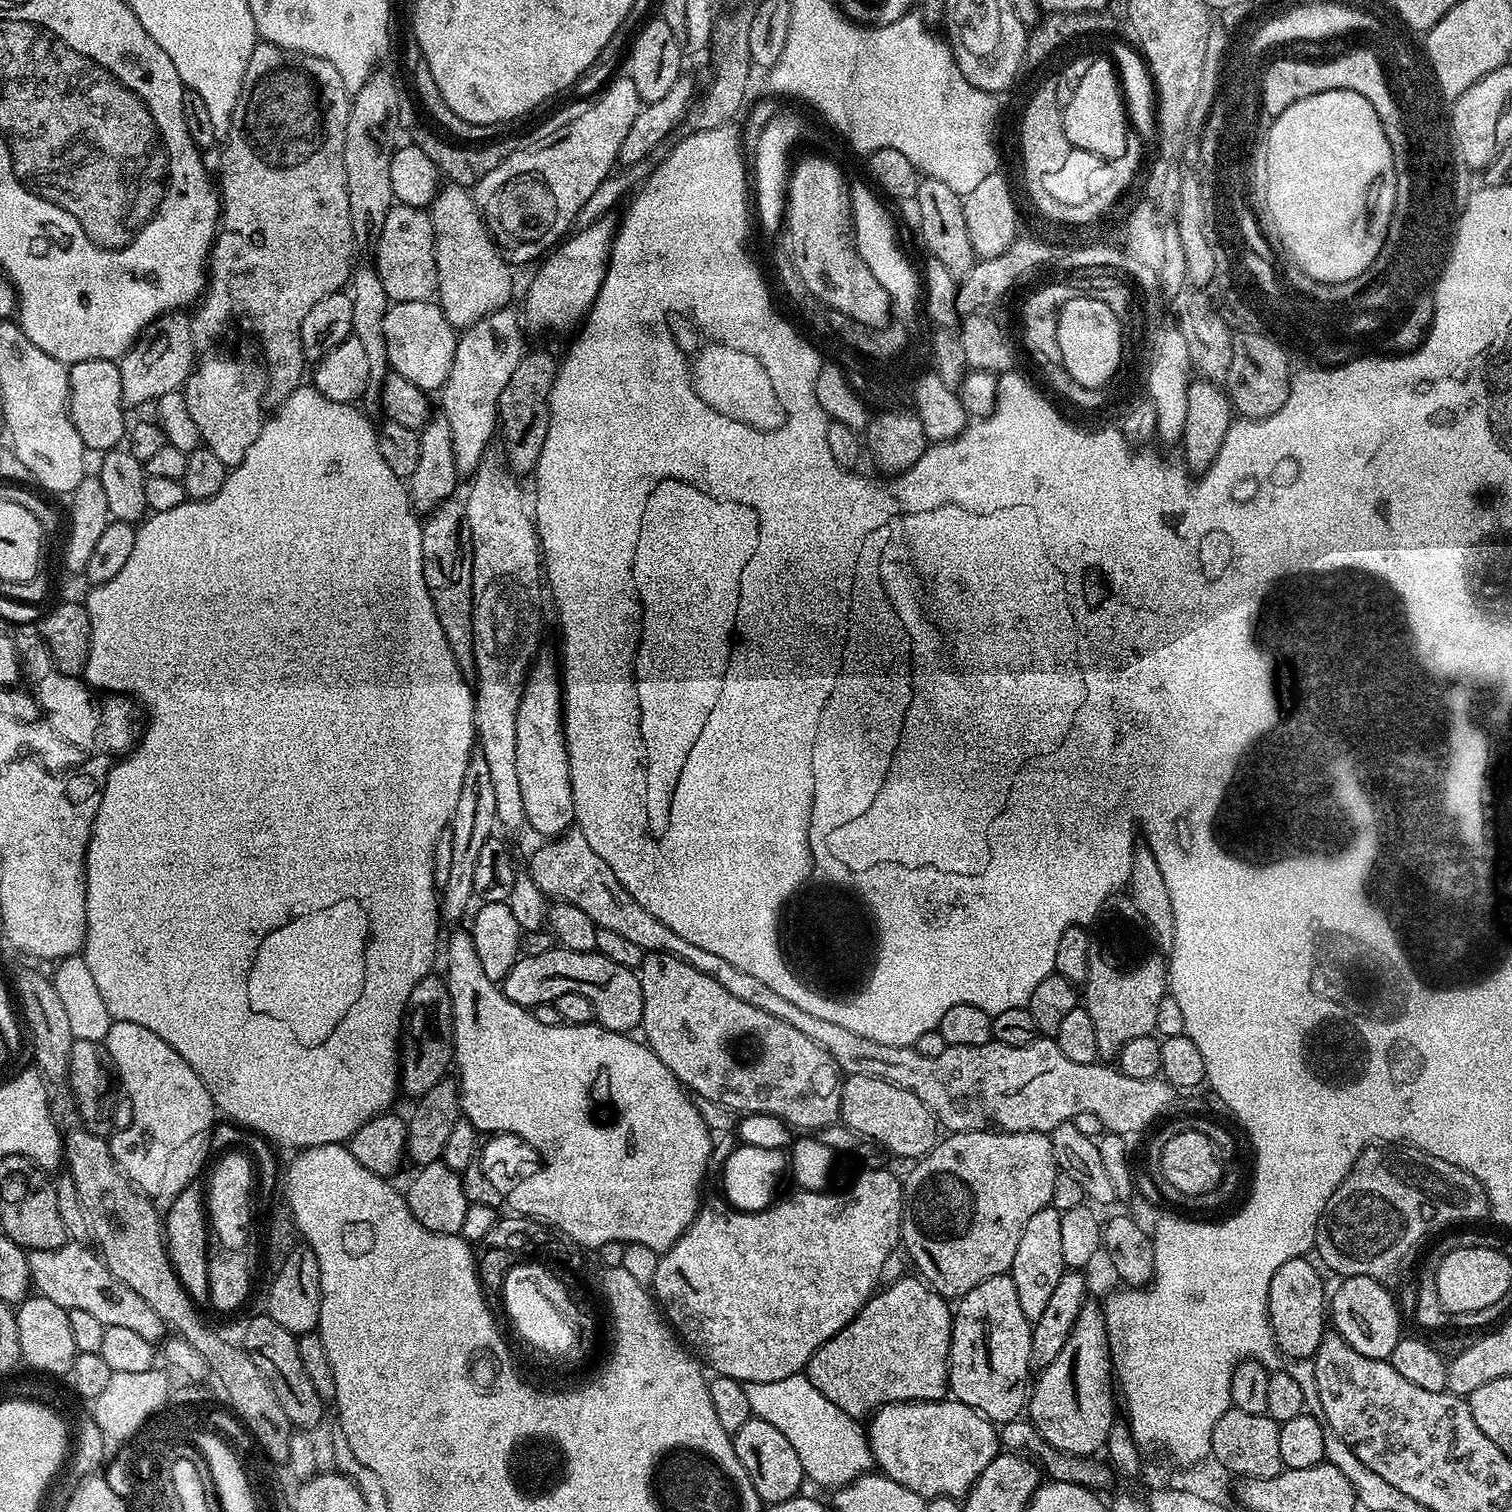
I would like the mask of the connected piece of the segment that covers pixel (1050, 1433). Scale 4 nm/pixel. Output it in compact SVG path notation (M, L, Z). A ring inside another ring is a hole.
M1085 1302L1078 1314L1078 1322L1074 1322L1074 1330L1070 1330L1070 1338L1066 1338L1066 1346L1050 1366L1039 1369L1037 1378L1030 1388L1026 1405L1027 1415L1031 1423L1040 1431L1045 1444L1056 1448L1059 1452L1067 1452L1069 1456L1089 1457L1092 1453L1105 1447L1108 1443L1110 1426L1114 1423L1112 1416L1118 1412L1118 1400L1114 1395L1114 1373L1112 1371L1112 1353L1108 1350L1108 1331L1104 1321L1104 1309L1099 1303Z

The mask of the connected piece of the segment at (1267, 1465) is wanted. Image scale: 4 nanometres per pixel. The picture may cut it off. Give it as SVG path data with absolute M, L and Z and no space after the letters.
M1231 1406L1225 1407L1222 1418L1216 1420L1214 1434L1210 1437L1210 1456L1221 1469L1237 1472L1237 1477L1253 1476L1254 1478L1274 1478L1283 1472L1282 1449L1278 1443L1280 1425L1267 1414L1246 1414L1246 1410L1238 1410Z

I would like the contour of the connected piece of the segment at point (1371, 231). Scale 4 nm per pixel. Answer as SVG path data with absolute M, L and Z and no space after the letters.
M1326 90L1313 96L1303 96L1294 102L1282 114L1271 121L1273 124L1266 128L1266 151L1262 156L1262 180L1264 176L1264 200L1268 203L1268 212L1272 215L1272 224L1280 235L1286 251L1292 255L1291 262L1297 269L1303 271L1318 283L1346 283L1351 279L1365 275L1372 263L1378 258L1384 241L1389 239L1388 227L1394 224L1392 211L1395 206L1395 174L1394 158L1390 150L1390 142L1386 138L1386 130L1374 114L1374 106L1362 98L1362 94L1354 94L1354 90Z

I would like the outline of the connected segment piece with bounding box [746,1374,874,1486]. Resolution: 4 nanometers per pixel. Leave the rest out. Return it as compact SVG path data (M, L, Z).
M797 1374L790 1378L782 1378L778 1382L754 1382L746 1387L746 1398L750 1398L752 1415L755 1419L770 1422L770 1426L778 1426L778 1430L794 1446L798 1458L802 1461L802 1470L809 1481L816 1484L834 1484L843 1486L853 1479L867 1473L873 1467L872 1447L868 1445L865 1429L858 1425L857 1417L846 1414L822 1390L818 1390L808 1381L807 1375Z

